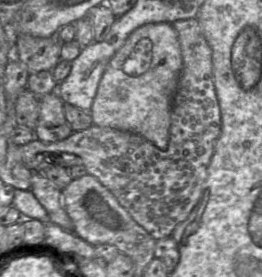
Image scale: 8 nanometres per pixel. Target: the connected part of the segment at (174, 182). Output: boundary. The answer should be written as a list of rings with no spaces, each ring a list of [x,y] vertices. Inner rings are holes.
[[[196,18],[177,20],[171,25],[178,34],[183,64],[173,99],[169,143],[166,150],[160,150],[136,133],[96,125],[91,125],[83,131],[73,132],[59,142],[47,144],[35,138],[19,146],[22,162],[32,172],[44,174],[44,171],[54,164],[66,168],[75,165],[84,166],[87,173],[96,177],[155,240],[170,237],[176,226],[187,219],[201,199],[208,167],[221,133],[221,111],[214,82],[212,50],[203,29]]]

